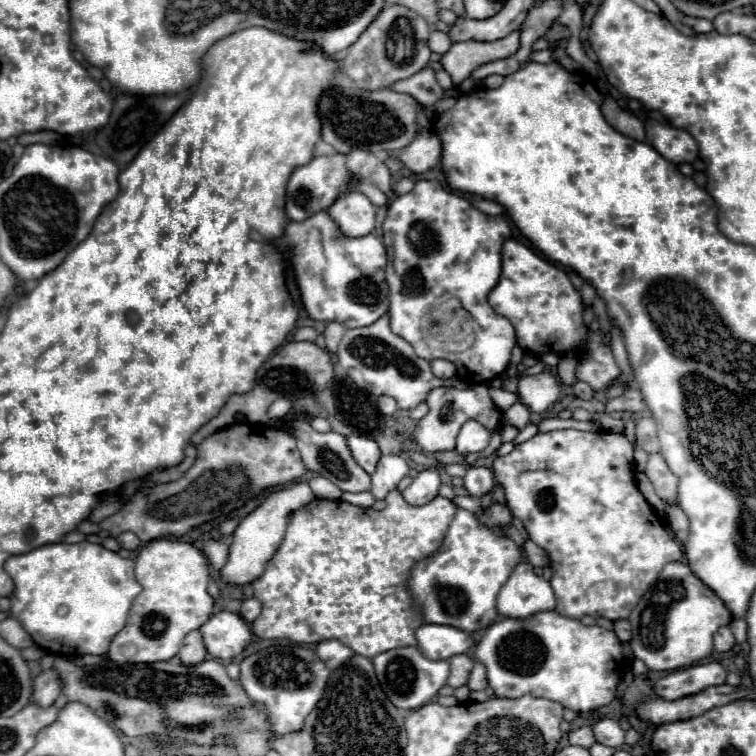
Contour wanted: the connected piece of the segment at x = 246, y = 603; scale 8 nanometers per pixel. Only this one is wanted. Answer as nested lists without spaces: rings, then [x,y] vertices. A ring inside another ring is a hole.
[[[254,597],[252,599],[244,599],[242,601],[242,607],[240,607],[240,617],[246,623],[252,623],[258,615],[260,615],[260,603]]]

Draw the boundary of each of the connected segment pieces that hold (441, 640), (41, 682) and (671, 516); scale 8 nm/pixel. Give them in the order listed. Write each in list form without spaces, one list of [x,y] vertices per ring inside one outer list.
[[[420,625],[416,629],[416,647],[430,659],[448,659],[452,655],[466,653],[474,641],[470,633],[448,625]]]
[[[42,671],[36,679],[34,679],[34,697],[32,701],[36,705],[42,707],[50,707],[54,705],[58,693],[60,693],[60,683],[58,683],[58,675],[56,671]]]
[[[666,503],[666,517],[674,535],[684,543],[688,537],[688,517],[676,503]]]

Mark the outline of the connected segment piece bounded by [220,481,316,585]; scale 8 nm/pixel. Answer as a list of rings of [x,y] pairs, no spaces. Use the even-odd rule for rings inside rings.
[[[296,481],[290,483],[286,487],[280,487],[278,491],[272,491],[252,513],[248,513],[240,525],[236,527],[234,535],[232,535],[232,543],[230,543],[230,557],[228,563],[224,565],[224,569],[220,571],[222,579],[226,583],[234,583],[234,585],[246,585],[252,583],[256,577],[260,577],[264,573],[266,563],[270,561],[270,557],[274,555],[274,551],[278,549],[278,545],[282,543],[286,525],[290,521],[290,515],[294,511],[298,511],[302,505],[308,505],[310,501],[314,501],[314,493],[310,489],[308,483],[304,481]]]

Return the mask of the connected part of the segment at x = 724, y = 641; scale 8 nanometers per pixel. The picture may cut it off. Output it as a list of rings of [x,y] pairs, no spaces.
[[[722,627],[718,629],[718,633],[714,635],[714,649],[718,653],[724,653],[724,651],[730,651],[734,647],[734,635],[728,627]]]

